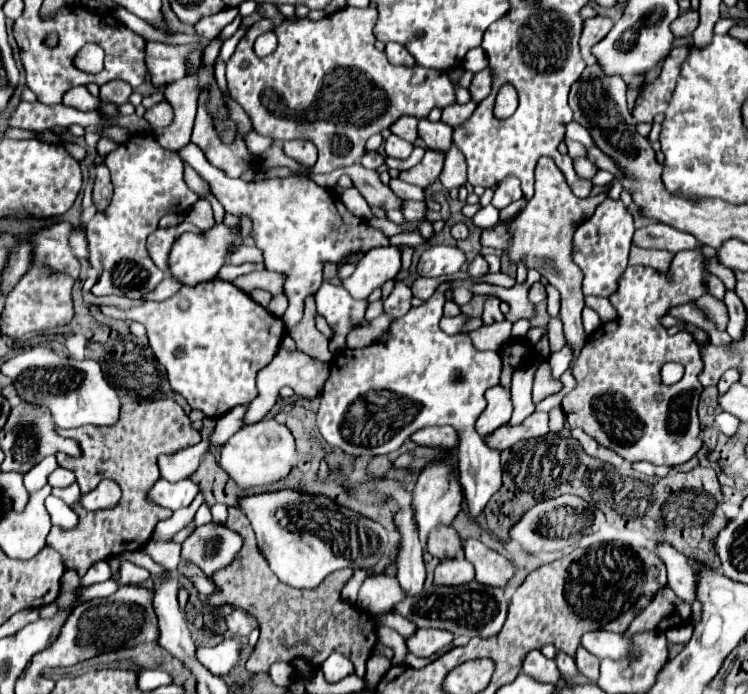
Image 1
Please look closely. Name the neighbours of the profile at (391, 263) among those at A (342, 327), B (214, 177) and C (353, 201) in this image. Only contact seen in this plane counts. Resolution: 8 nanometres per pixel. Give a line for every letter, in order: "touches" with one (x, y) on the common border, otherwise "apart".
A: touches (351, 295)
B: touches (376, 246)
C: apart

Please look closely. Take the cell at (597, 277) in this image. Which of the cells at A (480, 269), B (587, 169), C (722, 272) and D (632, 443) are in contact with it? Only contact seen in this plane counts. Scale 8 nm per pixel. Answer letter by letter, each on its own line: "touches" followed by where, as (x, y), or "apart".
A: apart
B: apart
C: apart
D: touches (619, 281)

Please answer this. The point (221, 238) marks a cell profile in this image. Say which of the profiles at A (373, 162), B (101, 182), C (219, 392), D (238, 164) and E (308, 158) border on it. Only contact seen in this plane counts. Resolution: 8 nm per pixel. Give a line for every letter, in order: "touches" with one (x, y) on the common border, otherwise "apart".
A: apart
B: apart
C: touches (199, 282)
D: apart
E: apart

